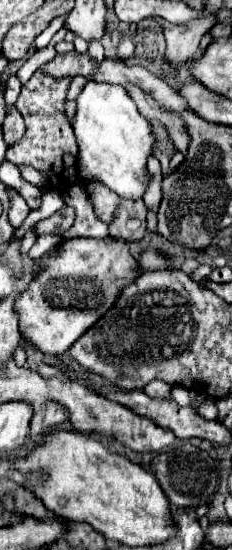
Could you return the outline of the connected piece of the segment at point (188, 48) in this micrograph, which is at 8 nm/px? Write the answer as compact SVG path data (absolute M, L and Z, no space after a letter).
M156 18L166 36L166 62L172 66L184 66L194 60L198 54L198 44L200 38L212 28L214 20L212 18L202 18L202 20L190 20L188 24L170 24L162 18Z

